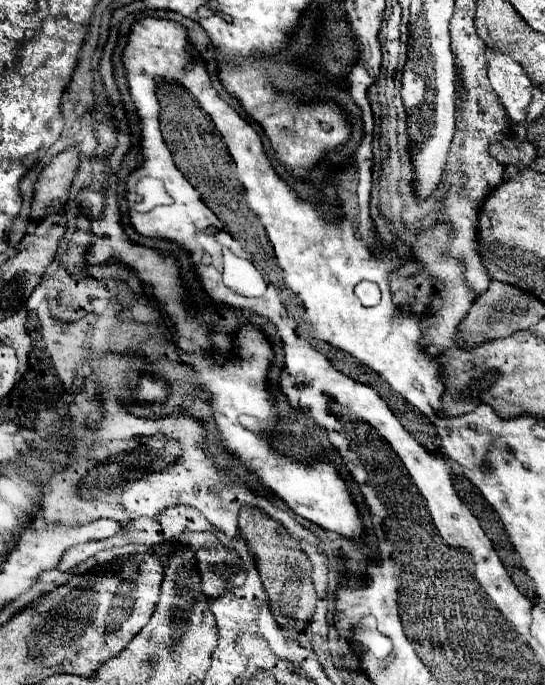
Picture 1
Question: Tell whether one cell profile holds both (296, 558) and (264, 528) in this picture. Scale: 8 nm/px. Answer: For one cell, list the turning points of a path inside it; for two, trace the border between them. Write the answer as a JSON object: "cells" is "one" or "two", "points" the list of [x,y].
{"cells":"one","points":[[288,551]]}

